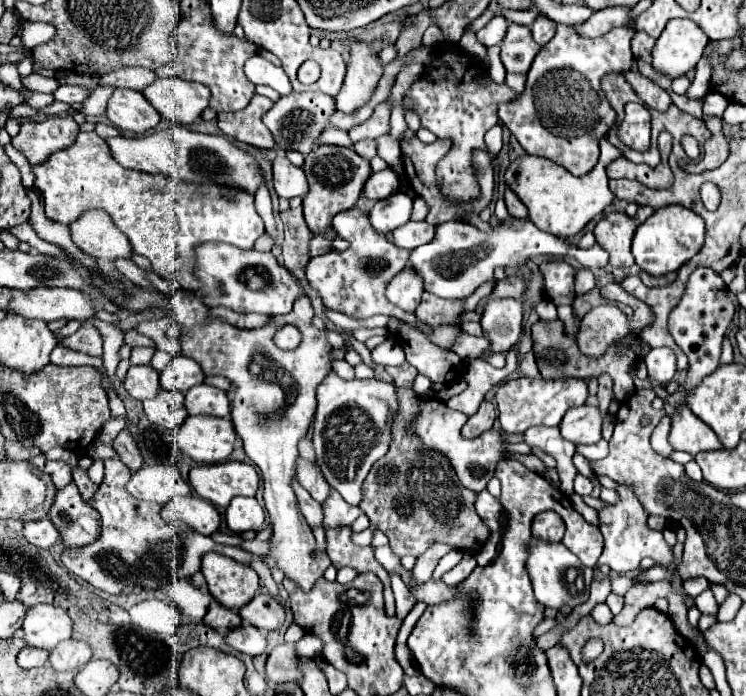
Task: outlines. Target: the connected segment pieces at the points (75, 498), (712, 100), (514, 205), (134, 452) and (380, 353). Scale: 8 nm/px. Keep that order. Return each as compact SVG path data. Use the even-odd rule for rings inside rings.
M74 483L66 485L56 493L56 501L50 509L50 519L60 531L66 549L84 547L98 539L100 535L100 517L78 493Z
M710 93L704 99L702 113L704 113L704 117L722 117L726 105L728 105L728 99L726 97L722 97L720 93Z
M506 189L506 193L504 193L504 199L506 199L506 207L508 207L508 213L512 215L512 217L518 217L518 219L528 219L528 209L522 205L522 201L510 191L510 189Z
M124 429L116 439L114 439L114 449L120 457L120 461L134 473L134 469L140 469L142 467L142 455L134 443L134 439L130 437L130 433Z
M386 339L380 347L376 347L372 351L372 359L374 363L378 365L402 365L406 359L404 359L404 353L402 353L402 347L398 345L396 339Z

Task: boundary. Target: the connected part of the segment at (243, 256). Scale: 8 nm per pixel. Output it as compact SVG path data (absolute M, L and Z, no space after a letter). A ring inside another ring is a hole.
M204 243L196 249L198 265L196 275L202 281L202 289L194 291L206 307L228 307L238 313L262 313L284 315L292 311L294 301L306 295L300 281L276 261L272 253L242 251L228 243Z

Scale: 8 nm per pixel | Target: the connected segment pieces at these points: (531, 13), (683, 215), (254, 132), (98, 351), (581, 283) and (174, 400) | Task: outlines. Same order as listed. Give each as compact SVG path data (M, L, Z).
M528 9L528 11L504 11L504 17L512 23L530 26L532 21L536 19L538 11L536 9Z
M680 205L658 209L652 217L648 217L634 235L632 255L636 265L652 277L666 275L670 271L678 271L686 261L690 261L700 247L704 245L704 221L694 211L684 209Z
M254 95L248 107L234 111L234 113L220 113L218 129L236 141L242 141L260 149L272 149L274 147L272 133L262 123L262 115L270 107L272 107L270 99L262 95Z
M90 323L82 325L74 335L66 337L64 341L60 341L64 347L70 347L74 351L82 351L90 356L101 357L103 354L103 338L98 329Z
M580 269L580 271L576 273L574 279L576 279L576 295L584 295L584 293L588 293L588 291L594 289L594 285L596 285L594 275L592 275L590 269Z
M160 389L154 399L142 401L146 417L164 429L178 429L184 419L188 417L186 407L184 407L184 395L176 391L166 391Z

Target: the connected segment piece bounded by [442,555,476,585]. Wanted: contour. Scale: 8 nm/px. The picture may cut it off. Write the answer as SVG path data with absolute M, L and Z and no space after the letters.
M464 555L462 561L454 569L450 569L448 573L442 575L442 581L446 585L458 585L458 583L462 583L472 573L474 567L476 567L476 559L472 555Z

